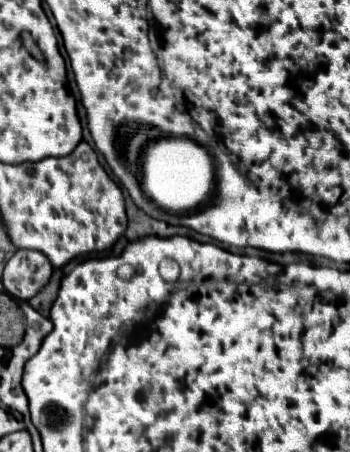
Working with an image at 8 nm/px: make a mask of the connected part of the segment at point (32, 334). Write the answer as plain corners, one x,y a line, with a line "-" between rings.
22,302
26,320
28,320
28,328
26,328
26,336
28,336
28,346
34,344
36,352
40,350
40,344
44,342
44,336
48,336
48,332
52,332
52,322
48,318
44,318
40,312
36,312
28,302

